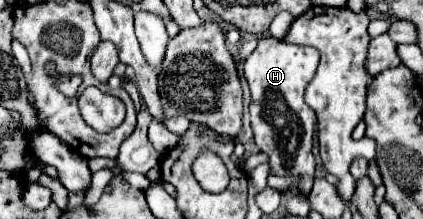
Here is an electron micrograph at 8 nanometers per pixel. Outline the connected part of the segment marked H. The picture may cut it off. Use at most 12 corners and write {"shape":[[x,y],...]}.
{"shape":[[261,38],[243,64],[271,174],[313,186],[319,52]]}

